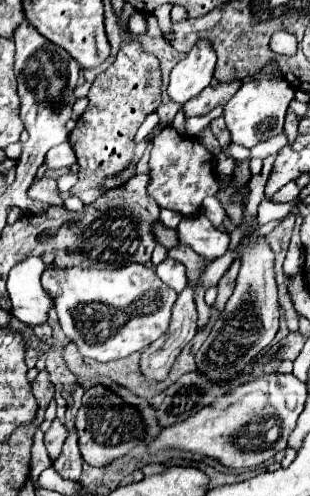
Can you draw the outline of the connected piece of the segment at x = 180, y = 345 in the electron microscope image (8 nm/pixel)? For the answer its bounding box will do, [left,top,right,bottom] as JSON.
[140,285,198,381]

